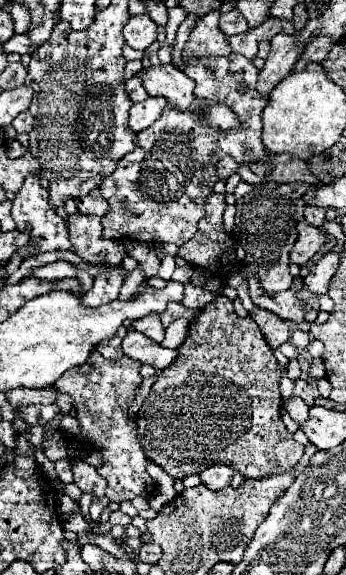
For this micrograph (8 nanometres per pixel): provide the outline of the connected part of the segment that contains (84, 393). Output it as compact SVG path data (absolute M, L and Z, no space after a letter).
M93 351L87 363L73 367L71 371L65 371L61 379L55 383L55 387L71 395L75 403L75 419L81 427L77 439L83 439L83 444L101 445L97 447L97 451L101 453L103 463L97 467L97 471L107 479L105 495L109 497L109 501L115 503L133 499L135 495L151 497L157 491L153 479L145 469L149 459L145 457L145 451L137 439L137 425L129 417L129 409L135 403L137 389L143 383L139 367L141 363L127 355L123 355L117 361L109 361L97 351Z

